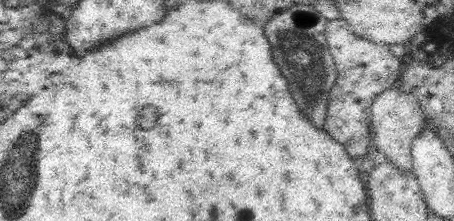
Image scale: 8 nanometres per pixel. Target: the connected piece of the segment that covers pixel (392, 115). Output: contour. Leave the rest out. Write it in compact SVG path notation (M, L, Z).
M398 84L389 87L381 92L371 106L371 126L374 130L374 140L376 142L375 151L372 154L378 157L385 157L396 168L402 172L413 170L413 160L411 155L411 144L414 138L427 125L427 119L420 106L417 96L406 94Z

